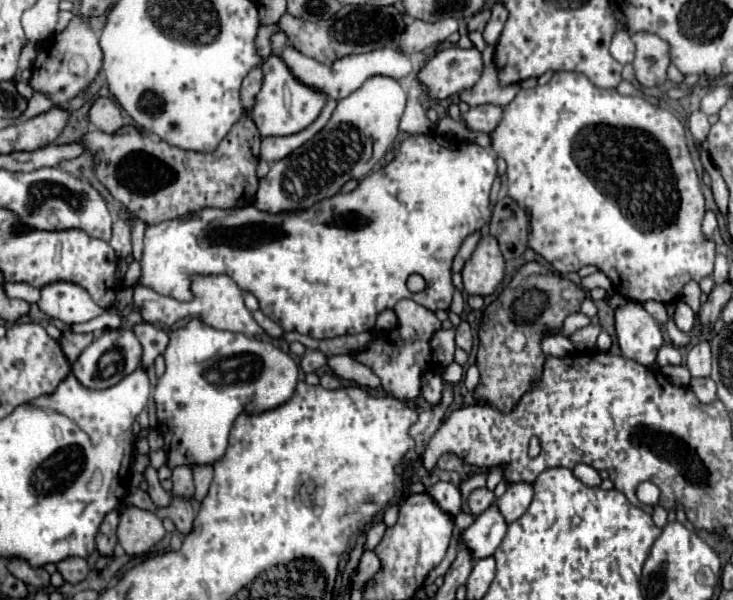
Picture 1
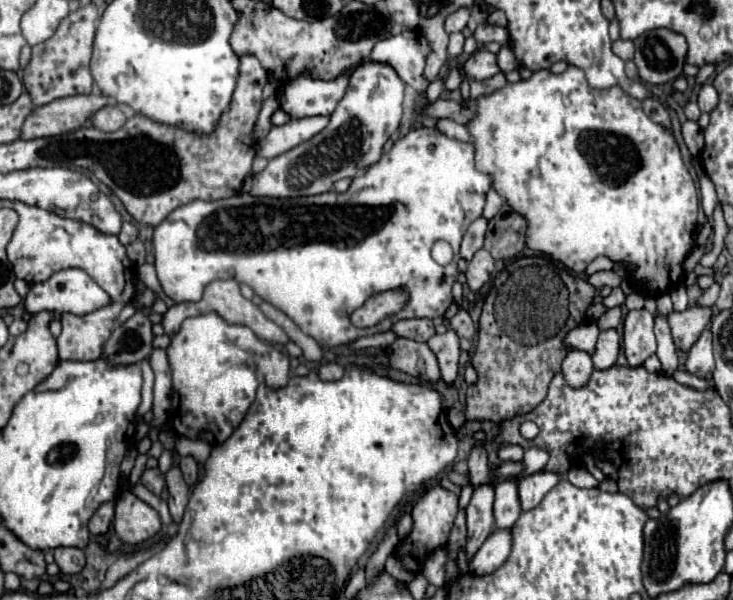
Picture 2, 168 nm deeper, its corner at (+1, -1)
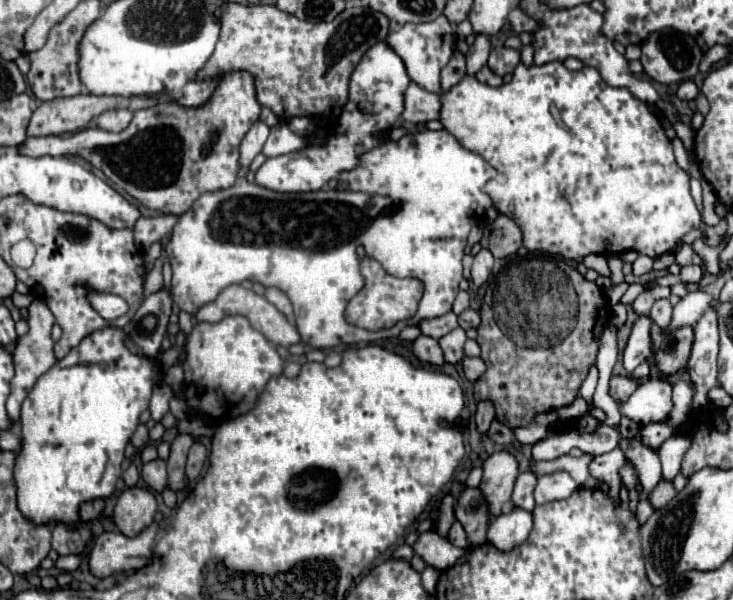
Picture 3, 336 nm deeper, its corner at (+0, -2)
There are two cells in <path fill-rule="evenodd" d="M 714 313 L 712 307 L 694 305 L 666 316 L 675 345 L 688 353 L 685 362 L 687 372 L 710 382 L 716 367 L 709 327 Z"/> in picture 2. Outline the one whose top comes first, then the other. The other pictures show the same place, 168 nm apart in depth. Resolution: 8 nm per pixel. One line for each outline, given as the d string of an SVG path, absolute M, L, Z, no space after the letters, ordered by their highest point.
M694 305L683 312L673 311L667 314L666 320L679 350L688 353L688 350L701 337L703 330L709 327L714 313L712 307Z
M710 327L705 328L701 337L688 350L688 358L685 362L687 372L707 381L712 381L716 367L714 351L712 349L712 332Z

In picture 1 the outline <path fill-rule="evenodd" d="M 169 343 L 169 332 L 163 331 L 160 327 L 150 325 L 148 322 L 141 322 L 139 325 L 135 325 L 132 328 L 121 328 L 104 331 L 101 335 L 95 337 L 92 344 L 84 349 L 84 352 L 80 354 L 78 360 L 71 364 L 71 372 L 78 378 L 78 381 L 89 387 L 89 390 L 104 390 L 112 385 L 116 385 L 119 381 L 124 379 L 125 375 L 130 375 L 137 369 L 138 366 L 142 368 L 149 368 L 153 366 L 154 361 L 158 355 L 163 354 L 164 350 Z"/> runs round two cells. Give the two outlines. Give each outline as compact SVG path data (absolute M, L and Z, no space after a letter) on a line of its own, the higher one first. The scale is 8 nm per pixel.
M141 322L131 329L138 337L143 348L142 368L146 369L153 366L156 357L163 354L168 346L169 332L163 331L160 327L155 327L155 325L150 325L148 322Z
M131 328L104 331L95 337L92 344L80 354L78 360L71 364L71 372L82 385L89 387L89 390L104 390L116 385L125 375L130 375L141 366L142 354L142 345Z

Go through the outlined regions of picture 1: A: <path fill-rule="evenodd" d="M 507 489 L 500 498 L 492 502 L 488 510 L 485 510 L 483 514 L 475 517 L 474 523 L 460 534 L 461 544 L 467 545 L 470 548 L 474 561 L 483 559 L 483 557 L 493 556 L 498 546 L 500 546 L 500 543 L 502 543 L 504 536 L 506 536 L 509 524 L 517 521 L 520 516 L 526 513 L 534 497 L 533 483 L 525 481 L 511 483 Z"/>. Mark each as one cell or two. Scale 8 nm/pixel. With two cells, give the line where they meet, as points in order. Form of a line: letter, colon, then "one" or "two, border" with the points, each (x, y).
A: two, border (497, 500), (496, 505), (500, 514), (508, 524)

